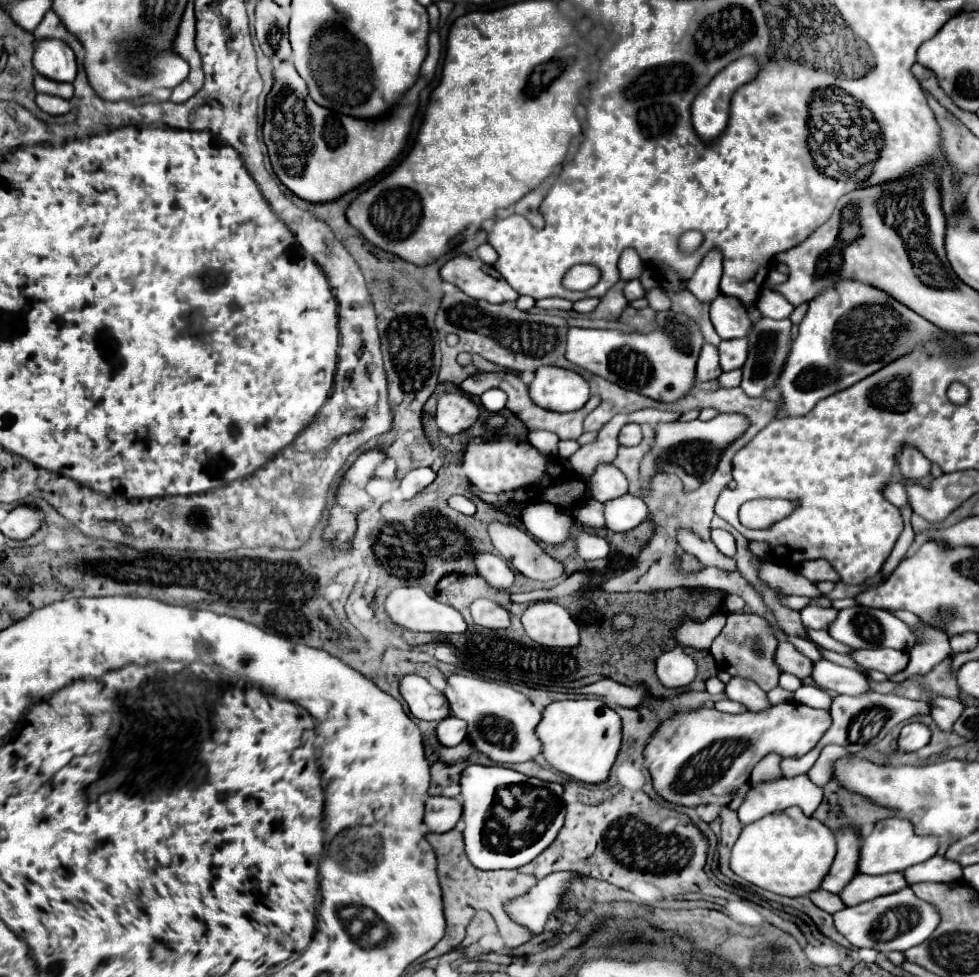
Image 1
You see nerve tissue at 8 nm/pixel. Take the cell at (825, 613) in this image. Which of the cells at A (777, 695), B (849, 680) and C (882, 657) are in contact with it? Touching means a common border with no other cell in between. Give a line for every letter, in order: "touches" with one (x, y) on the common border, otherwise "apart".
A: apart
B: apart
C: apart

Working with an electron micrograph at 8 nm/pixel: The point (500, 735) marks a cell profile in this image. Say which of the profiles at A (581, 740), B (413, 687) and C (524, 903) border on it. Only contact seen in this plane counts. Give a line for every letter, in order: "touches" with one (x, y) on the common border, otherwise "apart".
A: touches (535, 726)
B: touches (448, 707)
C: apart

